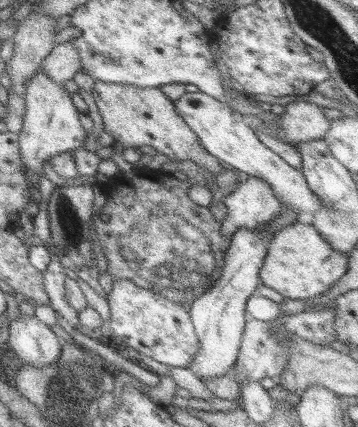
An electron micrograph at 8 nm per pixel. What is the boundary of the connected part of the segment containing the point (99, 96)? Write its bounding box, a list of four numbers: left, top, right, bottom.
[91,82,222,175]

